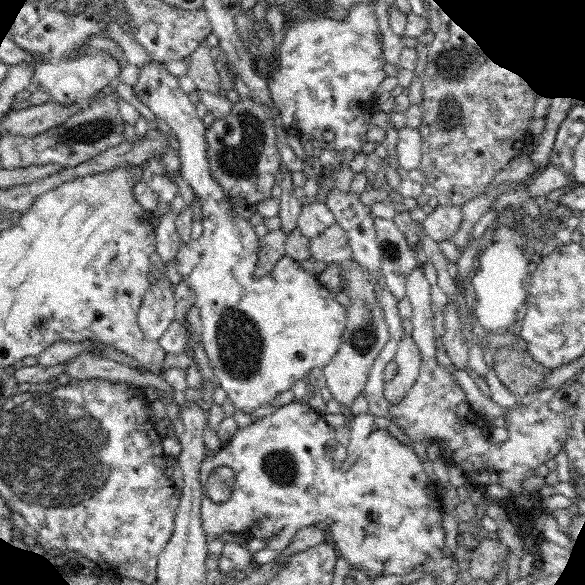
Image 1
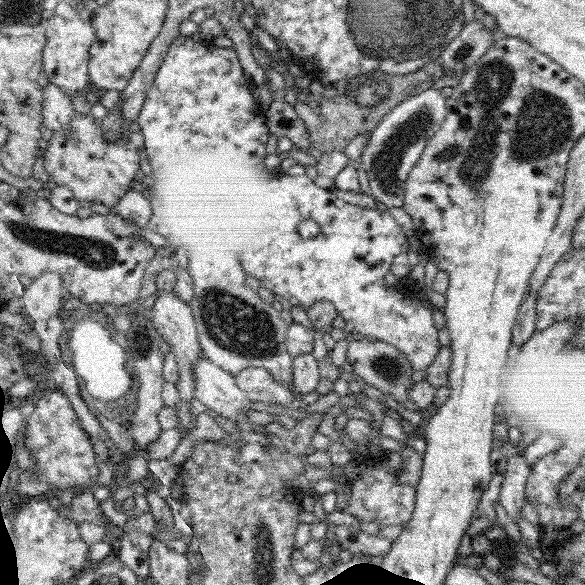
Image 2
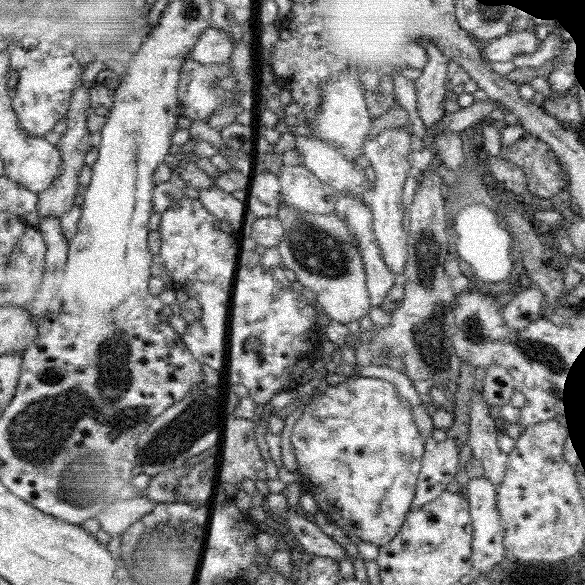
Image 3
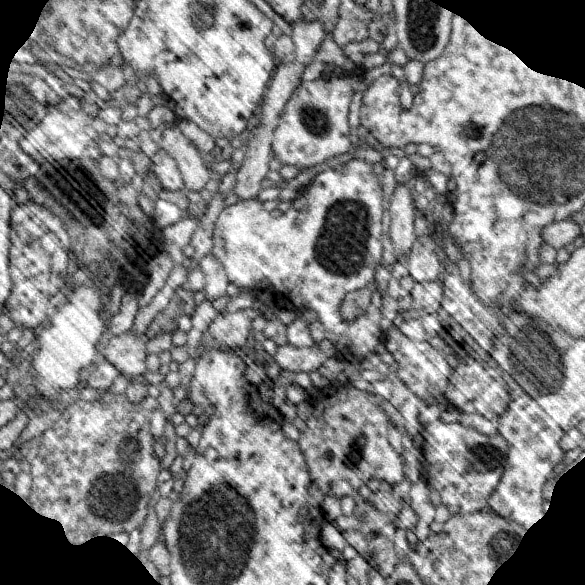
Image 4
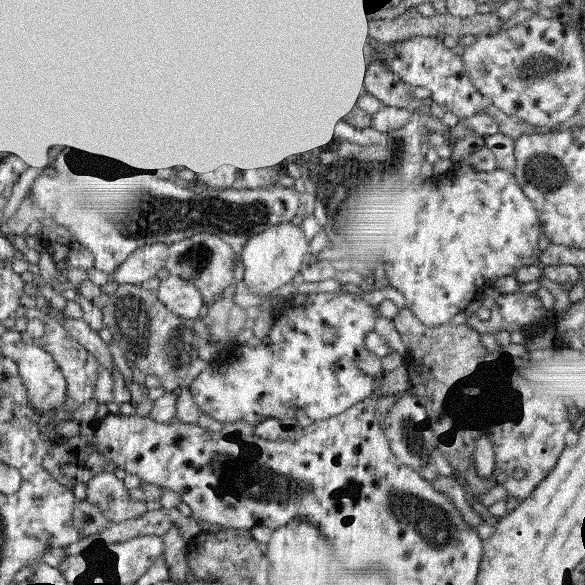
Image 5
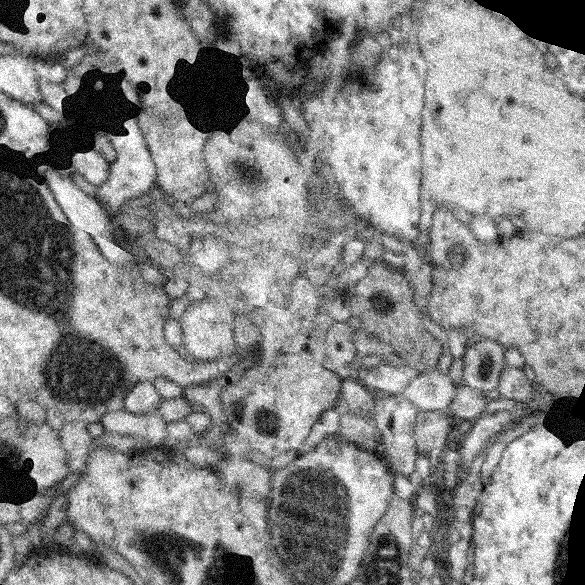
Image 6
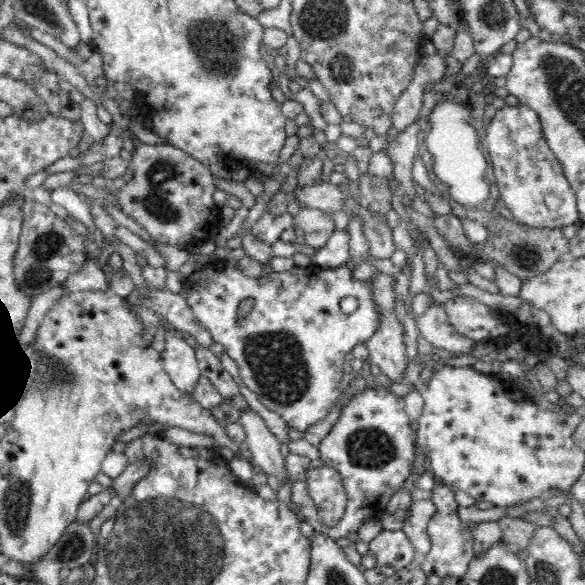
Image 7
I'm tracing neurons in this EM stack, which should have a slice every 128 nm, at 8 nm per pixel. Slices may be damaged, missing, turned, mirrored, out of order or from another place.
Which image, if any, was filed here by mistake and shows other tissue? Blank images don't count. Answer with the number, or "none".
6

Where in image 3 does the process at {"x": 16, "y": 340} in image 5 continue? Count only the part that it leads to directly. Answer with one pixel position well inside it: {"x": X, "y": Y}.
{"x": 214, "y": 48}

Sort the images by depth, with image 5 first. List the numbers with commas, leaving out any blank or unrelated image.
5, 3, 2, 1, 7, 4

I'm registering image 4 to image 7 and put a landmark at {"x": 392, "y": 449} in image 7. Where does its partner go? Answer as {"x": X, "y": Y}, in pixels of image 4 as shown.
{"x": 299, "y": 107}

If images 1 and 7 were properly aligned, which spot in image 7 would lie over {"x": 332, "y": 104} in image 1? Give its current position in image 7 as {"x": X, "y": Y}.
{"x": 232, "y": 110}

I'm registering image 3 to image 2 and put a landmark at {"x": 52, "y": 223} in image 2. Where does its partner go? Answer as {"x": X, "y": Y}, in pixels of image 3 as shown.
{"x": 515, "y": 363}

